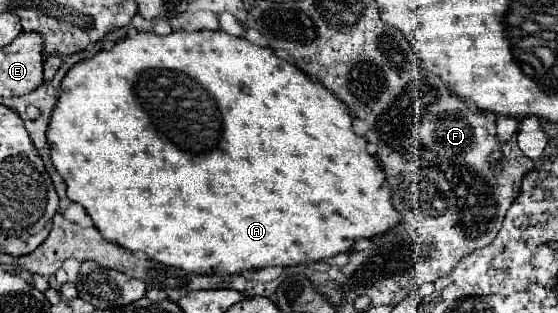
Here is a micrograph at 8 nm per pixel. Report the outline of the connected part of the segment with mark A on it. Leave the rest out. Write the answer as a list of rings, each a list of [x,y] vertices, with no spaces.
[[[173,31],[171,35],[167,37],[159,37],[155,33],[137,33],[121,43],[117,43],[113,49],[109,51],[101,51],[97,53],[95,57],[83,61],[83,63],[77,63],[63,79],[63,87],[61,87],[61,97],[59,97],[59,103],[55,107],[55,117],[51,117],[51,123],[49,123],[49,131],[47,131],[47,141],[51,145],[51,159],[53,159],[53,165],[57,169],[57,173],[65,179],[67,183],[67,197],[79,205],[83,205],[89,213],[89,217],[95,221],[95,227],[101,231],[101,235],[111,241],[111,243],[117,243],[129,251],[143,251],[147,257],[163,263],[163,265],[171,265],[171,267],[183,267],[185,271],[191,271],[191,273],[199,273],[199,275],[205,275],[205,273],[213,273],[213,271],[227,271],[229,275],[235,275],[235,273],[243,273],[245,269],[247,271],[257,271],[257,269],[265,269],[265,267],[271,267],[271,265],[279,265],[279,267],[289,267],[289,265],[301,265],[301,263],[313,263],[313,261],[321,261],[321,259],[329,259],[329,257],[335,257],[339,253],[347,253],[351,251],[353,243],[357,239],[373,239],[373,237],[379,237],[379,235],[385,235],[385,233],[391,233],[395,231],[395,227],[399,227],[399,223],[403,221],[403,217],[399,215],[399,211],[395,211],[393,207],[393,201],[391,201],[391,187],[387,183],[387,175],[385,171],[381,171],[377,159],[373,155],[367,153],[367,139],[365,137],[359,137],[353,127],[351,127],[351,113],[349,109],[345,107],[345,103],[335,97],[329,89],[325,89],[323,85],[317,85],[309,75],[305,75],[301,69],[297,69],[295,65],[287,63],[285,59],[279,59],[271,49],[267,47],[259,47],[255,43],[249,43],[247,39],[243,37],[231,37],[227,35],[225,31],[195,31],[195,33],[187,33],[187,31]]]

